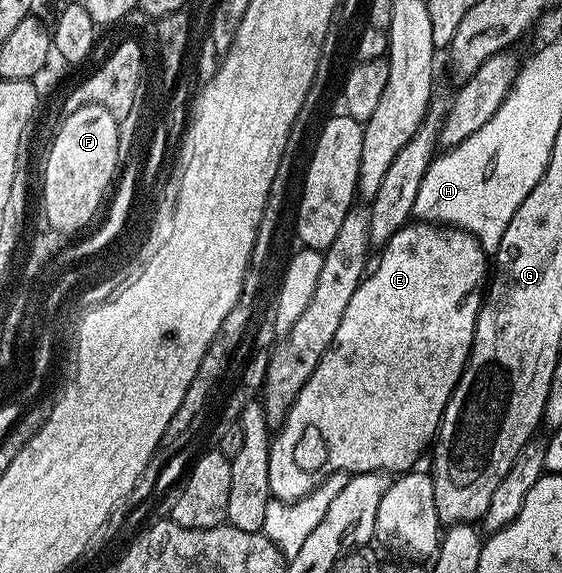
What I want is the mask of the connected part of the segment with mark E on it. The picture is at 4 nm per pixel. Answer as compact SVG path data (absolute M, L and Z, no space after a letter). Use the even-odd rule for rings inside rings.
M408 222L401 230L391 235L389 242L382 245L380 252L383 253L380 254L379 261L376 264L374 261L369 275L359 283L357 290L353 290L353 298L349 298L349 306L345 309L345 315L341 317L341 326L337 326L337 334L333 334L333 342L329 350L325 350L321 362L317 362L317 370L309 374L309 382L301 386L293 406L287 412L287 417L282 424L278 425L274 433L269 454L269 486L274 499L300 500L302 496L312 492L326 476L334 472L354 474L388 470L395 474L406 473L416 467L415 459L426 448L428 451L436 439L445 406L461 378L463 367L467 365L467 359L471 353L471 343L481 303L480 297L471 295L479 287L480 291L488 279L489 256L479 245L479 239L464 228L440 226L434 222Z

